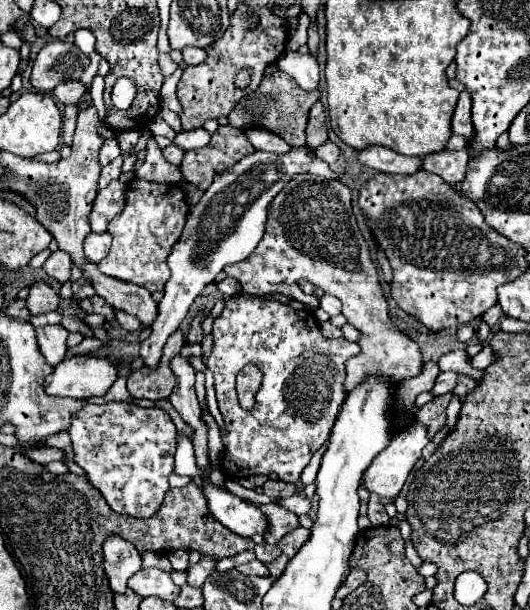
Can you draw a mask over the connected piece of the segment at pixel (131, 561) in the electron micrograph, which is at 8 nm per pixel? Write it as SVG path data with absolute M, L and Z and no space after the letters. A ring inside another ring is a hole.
M113 535L103 545L103 567L109 587L115 593L125 593L127 579L141 569L141 555L133 543Z

